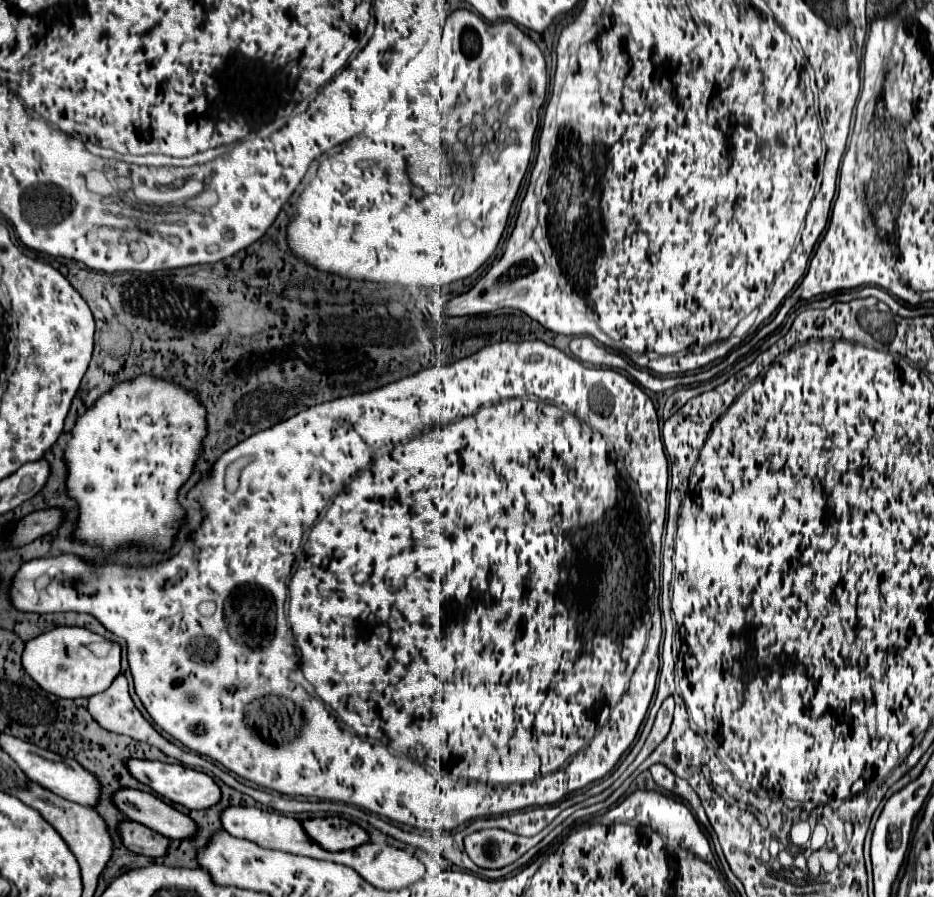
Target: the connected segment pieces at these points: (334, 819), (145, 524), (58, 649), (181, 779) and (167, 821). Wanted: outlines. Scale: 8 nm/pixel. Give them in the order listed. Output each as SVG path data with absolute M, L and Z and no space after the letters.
M323 816L303 820L307 834L329 852L343 852L367 844L367 830L341 818L341 816Z
M139 376L103 394L77 422L67 452L67 488L69 496L79 502L81 512L75 536L83 542L99 544L107 552L135 540L155 550L169 548L173 542L173 530L185 516L177 502L177 490L193 472L193 464L201 452L203 434L207 434L205 428L205 408L199 404L197 396L183 392L183 388L175 388L175 384L167 384L167 380Z
M59 626L27 642L23 668L49 694L59 698L89 698L103 692L121 672L121 646L113 644L107 656L95 656L89 644L101 642L103 636L77 626Z
M129 760L127 766L131 768L131 774L139 782L151 786L159 796L175 804L181 804L189 810L205 810L205 808L215 806L221 800L221 788L205 772L181 766L181 764L165 764L165 762L151 762L151 760Z
M123 788L115 794L113 800L129 820L143 824L169 840L189 840L197 834L199 826L195 824L195 820L153 794Z

